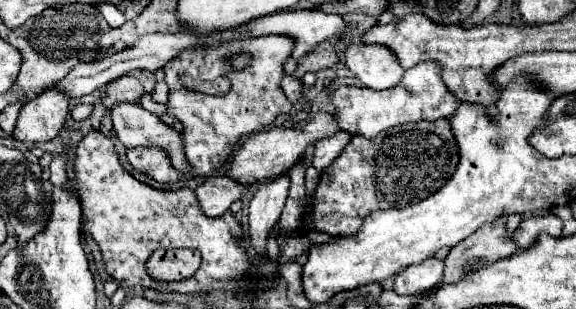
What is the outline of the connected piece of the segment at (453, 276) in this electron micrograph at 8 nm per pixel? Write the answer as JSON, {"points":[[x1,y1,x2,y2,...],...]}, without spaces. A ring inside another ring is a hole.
{"points":[[505,218,495,224,485,224,481,230,477,230,471,238,459,242,455,246,445,262,445,272,441,278,441,284,459,282,459,278,467,276,467,272,477,270,481,264,491,264,501,258,507,258,515,254,519,248,511,238,505,234]]}

